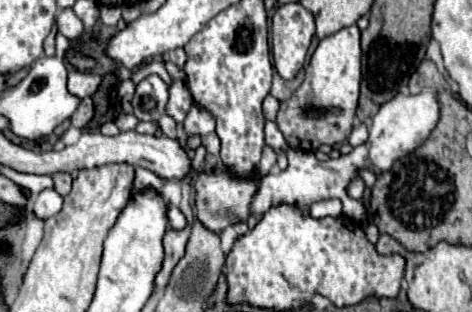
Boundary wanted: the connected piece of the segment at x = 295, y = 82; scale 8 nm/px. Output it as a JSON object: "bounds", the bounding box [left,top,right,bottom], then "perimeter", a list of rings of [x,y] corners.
{"bounds":[270,71,304,101],"perimeter":[[[300,71],[298,77],[294,77],[292,81],[284,81],[278,73],[274,73],[270,95],[274,95],[278,101],[286,101],[292,95],[292,91],[302,83],[302,79],[304,79],[304,71]]]}

